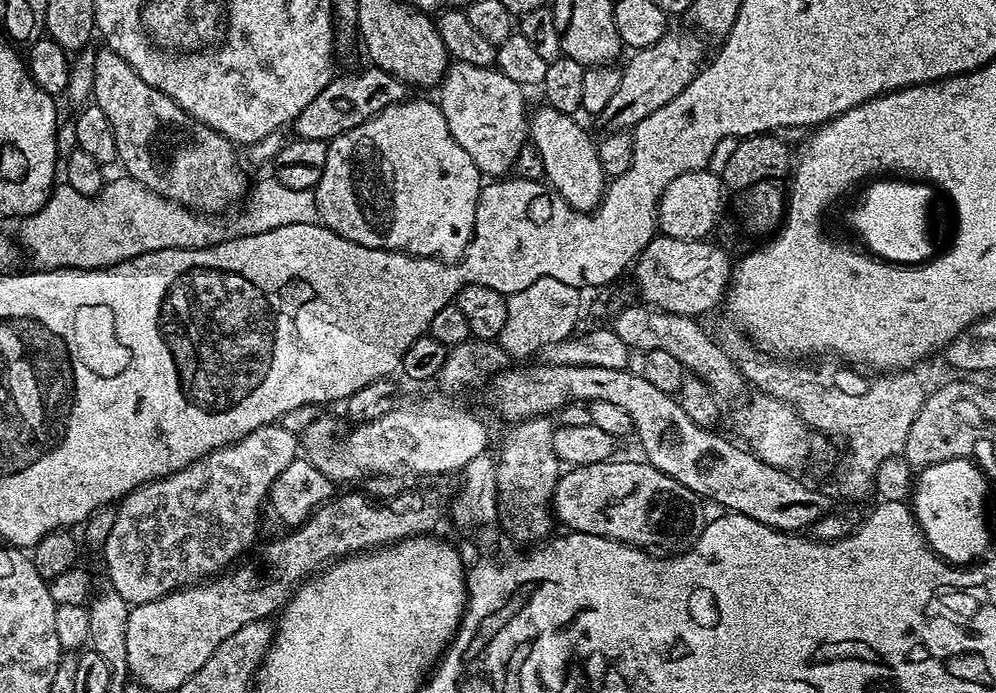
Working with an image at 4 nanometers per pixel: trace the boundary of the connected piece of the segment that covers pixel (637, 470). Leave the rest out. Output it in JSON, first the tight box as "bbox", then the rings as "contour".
{"bbox":[550,460,706,552],"contour":[[[618,460],[598,462],[597,464],[581,464],[572,466],[561,475],[560,481],[550,501],[551,511],[555,519],[565,524],[565,529],[574,532],[585,532],[595,536],[605,536],[608,540],[616,540],[632,547],[645,550],[660,548],[669,552],[687,551],[696,543],[706,523],[705,505],[701,497],[675,482],[669,475],[662,474],[648,461],[618,462]]]}

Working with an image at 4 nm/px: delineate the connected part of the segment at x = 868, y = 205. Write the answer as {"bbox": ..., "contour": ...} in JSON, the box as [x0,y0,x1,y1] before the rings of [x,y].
{"bbox":[848,178,933,263],"contour":[[[880,178],[869,183],[866,187],[868,187],[866,192],[848,216],[851,228],[863,242],[861,245],[872,255],[887,263],[925,263],[933,255],[930,234],[933,189],[925,183],[902,178]]]}

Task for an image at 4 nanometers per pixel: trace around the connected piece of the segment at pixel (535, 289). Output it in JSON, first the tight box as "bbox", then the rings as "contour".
{"bbox":[497,278,581,357],"contour":[[[542,278],[531,283],[526,290],[511,293],[507,306],[506,324],[497,336],[505,355],[509,357],[536,355],[558,341],[573,335],[580,314],[581,291],[556,278]]]}

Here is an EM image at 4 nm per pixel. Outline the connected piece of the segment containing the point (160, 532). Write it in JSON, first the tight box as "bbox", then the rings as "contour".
{"bbox":[102,422,297,606],"contour":[[[277,422],[262,426],[238,442],[206,454],[174,474],[135,488],[119,501],[114,527],[110,529],[110,538],[106,538],[102,549],[104,564],[108,567],[107,583],[122,594],[129,605],[135,606],[168,596],[179,588],[207,581],[231,569],[257,543],[260,507],[263,504],[265,507],[269,499],[274,478],[278,478],[278,474],[282,474],[282,470],[286,470],[286,466],[296,459],[297,433],[286,430]]]}

